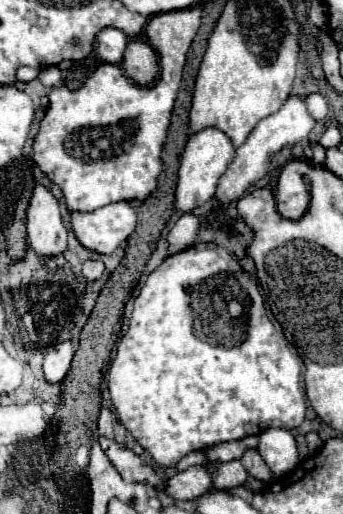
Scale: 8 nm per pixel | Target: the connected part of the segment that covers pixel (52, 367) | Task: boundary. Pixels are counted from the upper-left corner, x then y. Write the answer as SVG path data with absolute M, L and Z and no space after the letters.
M62 341L62 343L58 343L58 345L46 355L46 361L44 361L44 377L46 377L46 381L50 381L50 383L60 383L60 381L66 377L68 369L70 369L72 355L74 355L72 341Z

